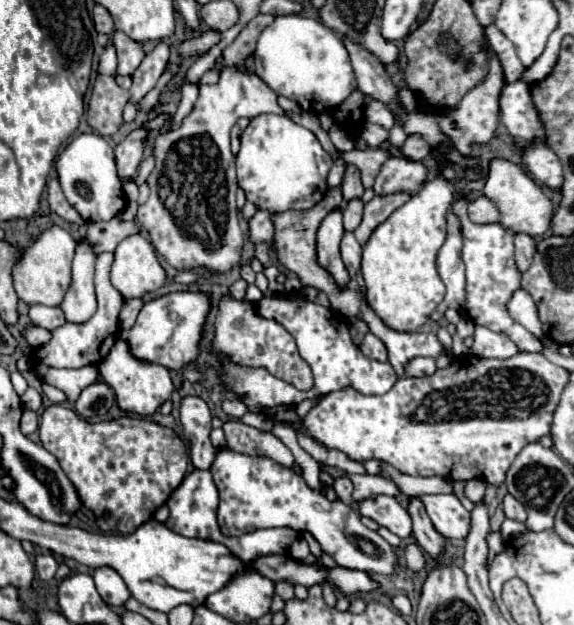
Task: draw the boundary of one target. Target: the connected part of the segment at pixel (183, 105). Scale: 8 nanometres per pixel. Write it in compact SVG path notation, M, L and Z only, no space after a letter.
M183 86L181 90L181 102L177 106L177 112L171 120L171 126L169 130L177 130L183 122L183 118L187 118L187 114L191 114L193 106L195 106L195 100L197 100L197 86Z

